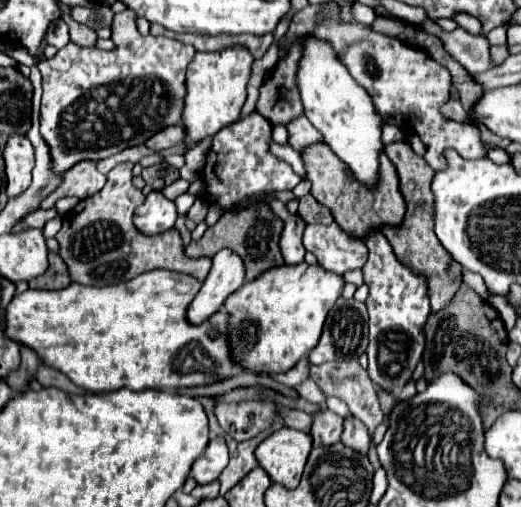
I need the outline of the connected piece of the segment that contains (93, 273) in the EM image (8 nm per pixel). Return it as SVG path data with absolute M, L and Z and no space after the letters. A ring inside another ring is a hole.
M120 163L108 173L106 185L92 197L82 199L72 211L62 217L62 229L56 233L60 243L60 257L68 265L70 277L80 285L116 285L130 281L140 273L152 269L170 269L178 273L194 275L204 281L212 259L190 259L184 255L184 243L178 229L168 229L160 235L144 235L132 223L132 193L138 189L132 185L132 163Z

